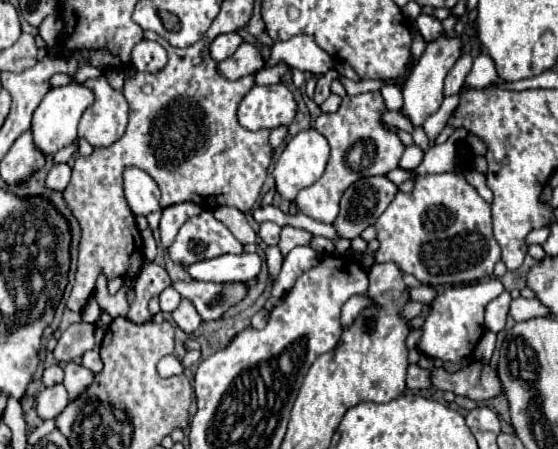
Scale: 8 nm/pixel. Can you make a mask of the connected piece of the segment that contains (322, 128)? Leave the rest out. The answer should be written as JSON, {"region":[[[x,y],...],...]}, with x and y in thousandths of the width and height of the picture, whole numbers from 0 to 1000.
{"region":[[[658,205],[643,214],[618,214],[608,245],[600,254],[575,254],[565,267],[565,290],[575,294],[593,330],[586,374],[579,392],[554,419],[543,419],[532,441],[529,459],[539,477],[593,499],[600,481],[608,477],[608,441],[611,432],[636,405],[658,392],[686,392],[697,379],[715,370],[722,321],[711,307],[711,298],[697,294],[683,276],[683,254],[690,249],[690,227],[683,205]]]}

